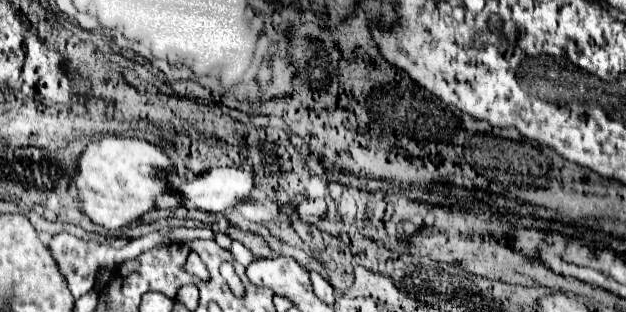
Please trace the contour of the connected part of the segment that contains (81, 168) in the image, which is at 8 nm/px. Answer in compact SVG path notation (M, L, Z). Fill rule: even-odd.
M105 136L97 142L91 142L75 162L71 172L71 186L77 188L79 210L91 218L93 224L107 230L119 230L137 222L145 212L153 208L153 198L167 194L165 174L173 172L169 156L155 144L149 144L139 138L121 138ZM87 188L105 188L105 190L87 190ZM131 196L145 198L143 202L125 202Z

